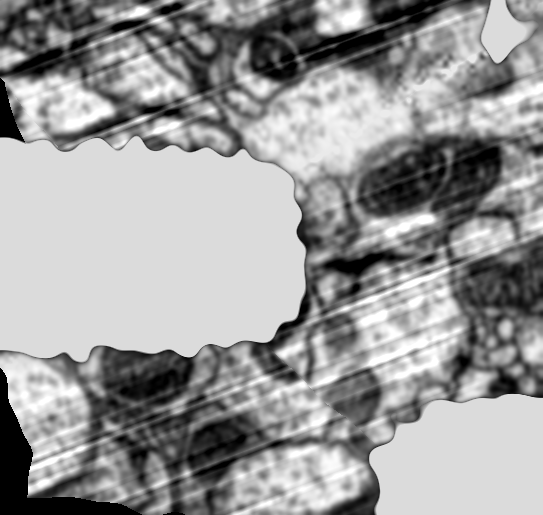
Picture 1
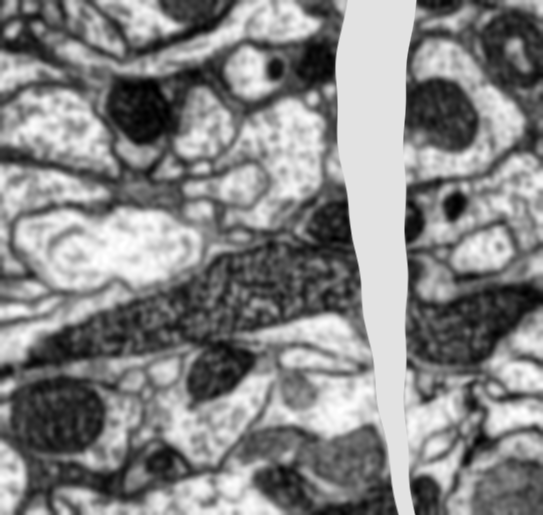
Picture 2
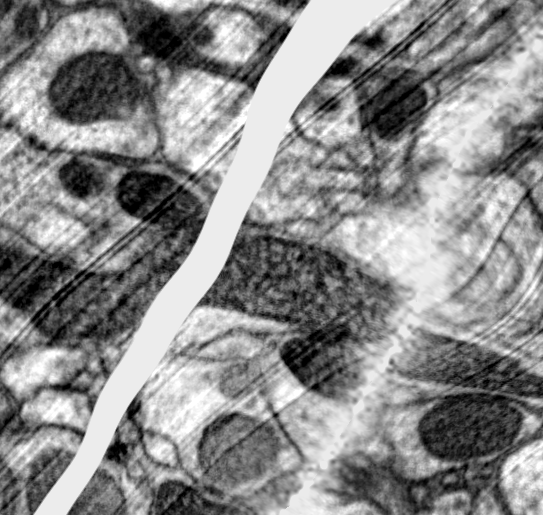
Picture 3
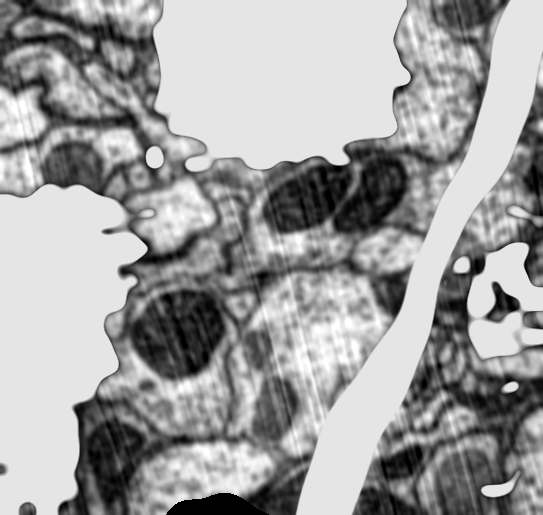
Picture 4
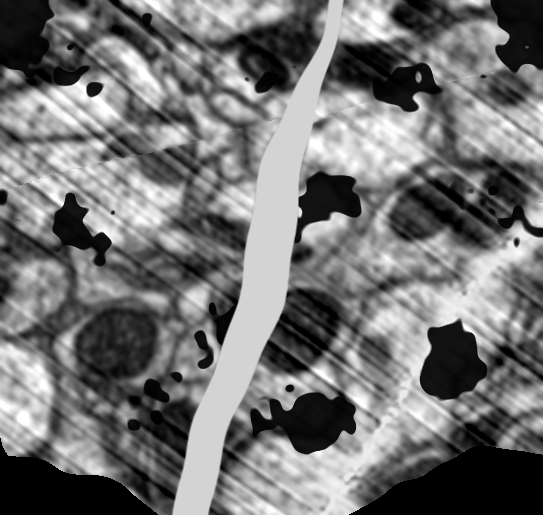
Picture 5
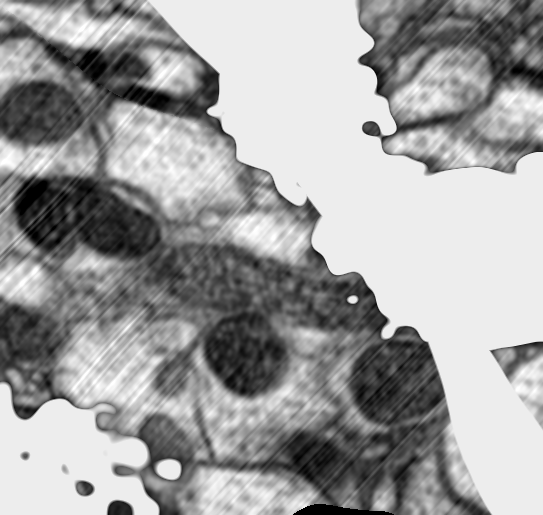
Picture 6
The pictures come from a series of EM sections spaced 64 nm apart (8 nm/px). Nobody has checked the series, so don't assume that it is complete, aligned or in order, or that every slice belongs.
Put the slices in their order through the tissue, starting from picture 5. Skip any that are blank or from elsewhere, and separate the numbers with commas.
5, 4, 1, 6, 3, 2

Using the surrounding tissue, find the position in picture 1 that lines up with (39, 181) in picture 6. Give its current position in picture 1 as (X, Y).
(483, 140)

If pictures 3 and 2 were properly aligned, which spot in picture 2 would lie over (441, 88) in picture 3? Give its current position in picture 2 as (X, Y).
(89, 94)

